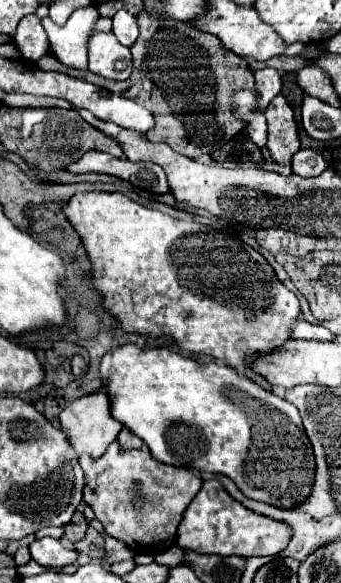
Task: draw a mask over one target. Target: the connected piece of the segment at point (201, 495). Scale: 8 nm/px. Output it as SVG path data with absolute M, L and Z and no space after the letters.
M217 481L203 483L195 501L187 507L187 513L177 531L177 545L197 553L215 553L215 555L277 555L289 543L291 531L287 525L277 523L269 517L259 517L249 509L243 509L233 501L227 491Z

